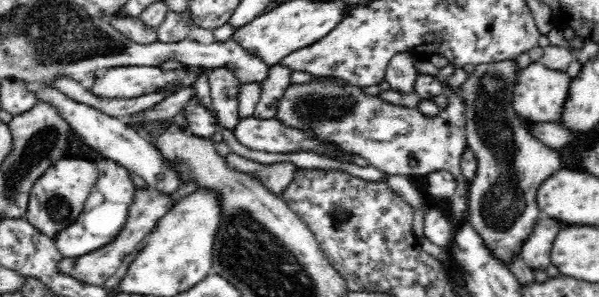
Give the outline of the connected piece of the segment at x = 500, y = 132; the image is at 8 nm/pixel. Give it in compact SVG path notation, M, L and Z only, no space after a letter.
M516 57L479 63L466 75L466 80L458 85L463 102L463 116L466 119L466 140L478 162L475 177L468 184L467 220L479 232L492 254L507 264L515 253L520 253L521 245L527 241L529 233L542 216L536 200L539 185L555 171L559 171L564 161L560 150L553 149L534 137L530 132L530 121L523 119L512 106L514 87L524 69L525 67L518 65Z

